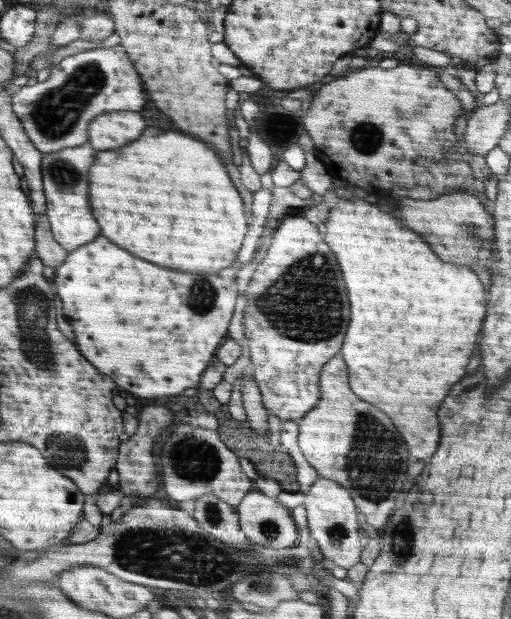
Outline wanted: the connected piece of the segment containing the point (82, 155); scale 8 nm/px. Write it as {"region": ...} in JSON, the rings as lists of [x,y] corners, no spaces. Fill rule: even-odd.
{"region":[[[90,143],[76,148],[64,148],[51,154],[43,153],[43,190],[46,194],[51,234],[58,245],[68,252],[92,242],[100,234],[88,206],[88,168],[92,164],[92,158],[94,150]]]}

